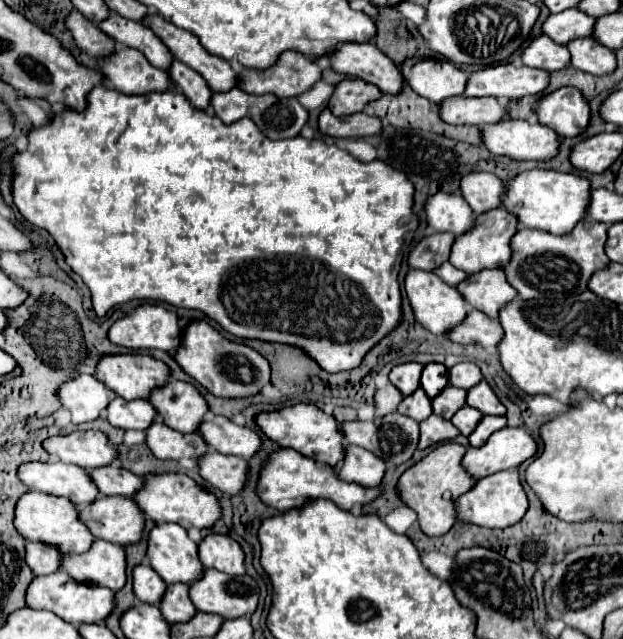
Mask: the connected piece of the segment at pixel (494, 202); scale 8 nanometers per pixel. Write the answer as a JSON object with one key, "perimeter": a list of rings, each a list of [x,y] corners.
{"perimeter":[[[473,173],[461,179],[461,195],[477,215],[503,207],[505,183],[493,173]]]}

